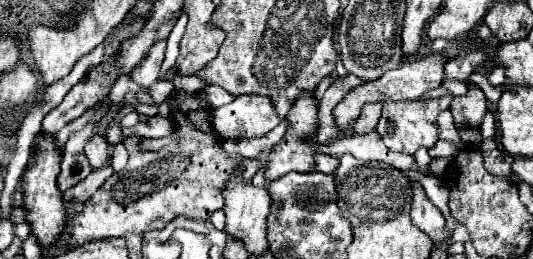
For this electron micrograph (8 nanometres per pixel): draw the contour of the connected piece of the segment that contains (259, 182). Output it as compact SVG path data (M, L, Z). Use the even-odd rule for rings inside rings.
M284 119L280 127L276 127L272 133L264 135L262 139L232 139L232 141L224 139L224 145L220 145L220 149L224 149L224 153L238 153L242 157L260 161L261 169L253 177L252 183L256 187L265 187L267 181L264 178L264 171L268 165L268 151L272 151L272 147L286 135L288 129L290 129L290 123Z

